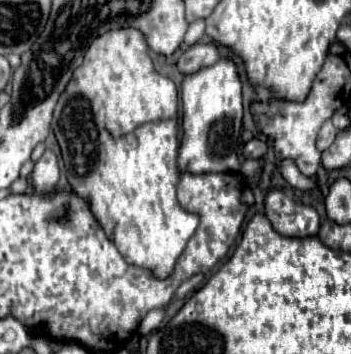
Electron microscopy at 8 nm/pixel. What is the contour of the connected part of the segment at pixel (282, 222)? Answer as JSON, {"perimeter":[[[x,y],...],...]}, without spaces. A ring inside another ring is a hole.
{"perimeter":[[[270,190],[264,200],[264,214],[272,222],[274,230],[284,236],[316,236],[320,228],[320,216],[312,206],[298,204],[280,190]]]}

